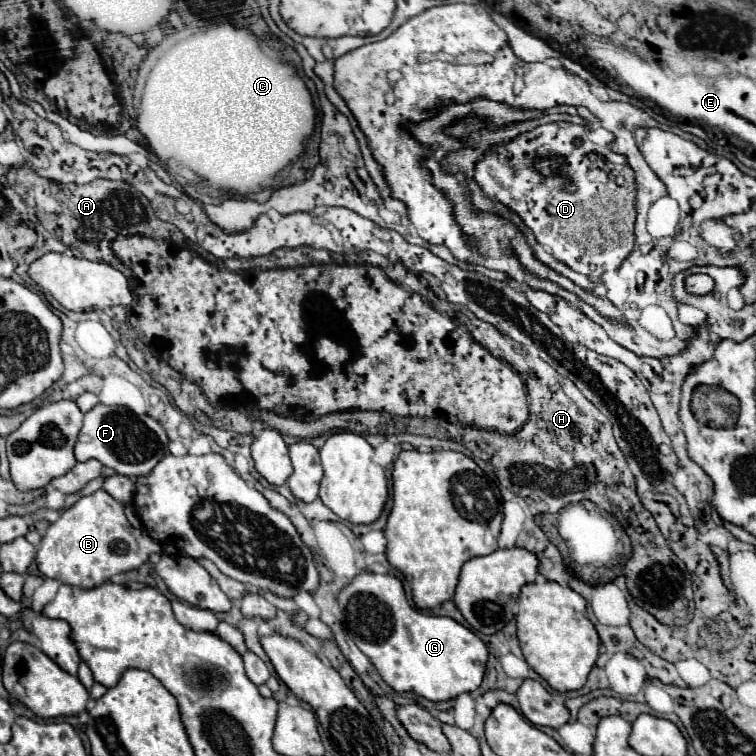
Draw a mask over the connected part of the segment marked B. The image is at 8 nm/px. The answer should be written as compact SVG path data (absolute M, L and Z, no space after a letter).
M98 489L96 493L78 499L48 527L40 541L36 563L44 577L90 589L106 583L116 573L138 569L154 553L160 555L162 547L144 531L130 527L122 503L110 497L104 489Z

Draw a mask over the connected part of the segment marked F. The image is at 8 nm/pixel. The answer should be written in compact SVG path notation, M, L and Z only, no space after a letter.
M98 403L84 415L84 425L80 429L78 441L74 445L74 455L78 461L98 459L104 467L114 469L120 475L140 477L148 475L154 465L168 451L168 435L164 427L150 415L134 415L126 407Z

